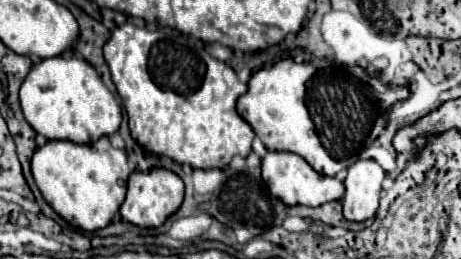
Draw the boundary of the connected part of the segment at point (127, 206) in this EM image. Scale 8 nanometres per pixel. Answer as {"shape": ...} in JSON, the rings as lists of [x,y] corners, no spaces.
{"shape":[[[152,168],[150,172],[132,172],[128,180],[126,200],[120,206],[120,214],[126,222],[138,228],[158,228],[180,208],[182,200],[184,200],[184,182],[174,172],[162,168]]]}

